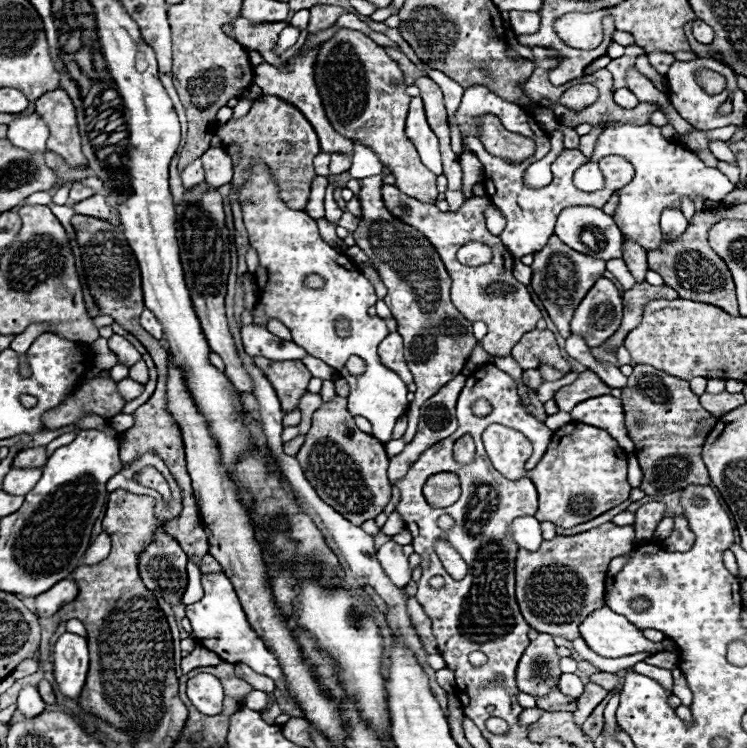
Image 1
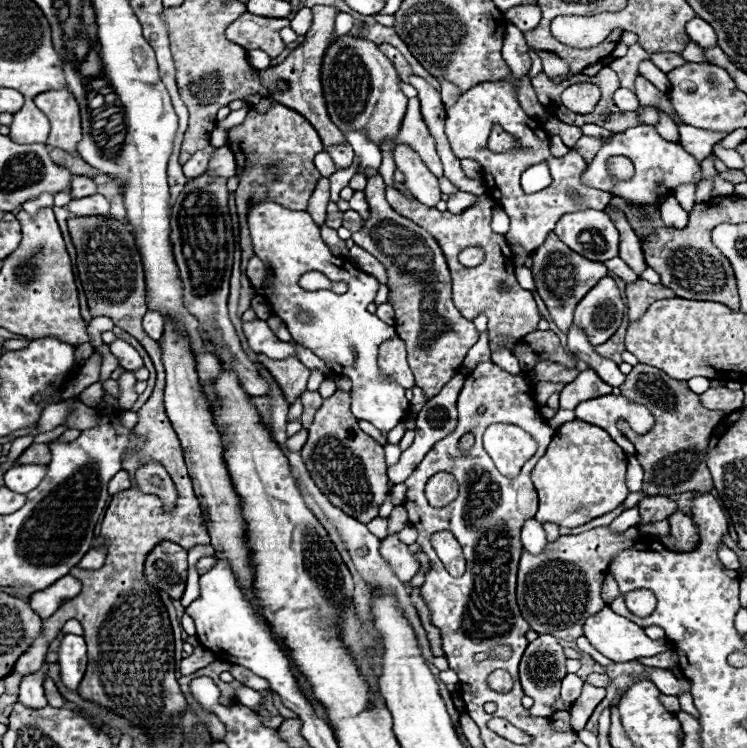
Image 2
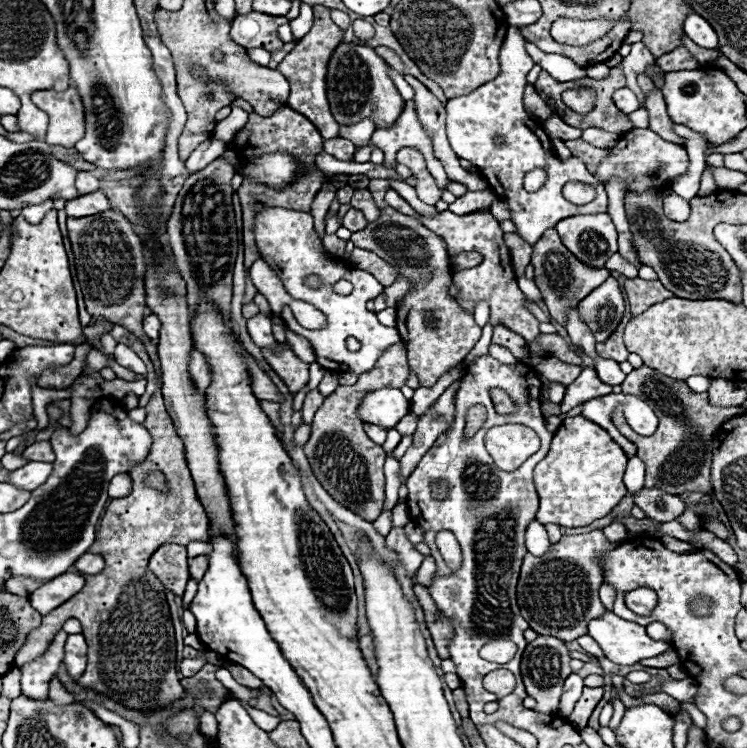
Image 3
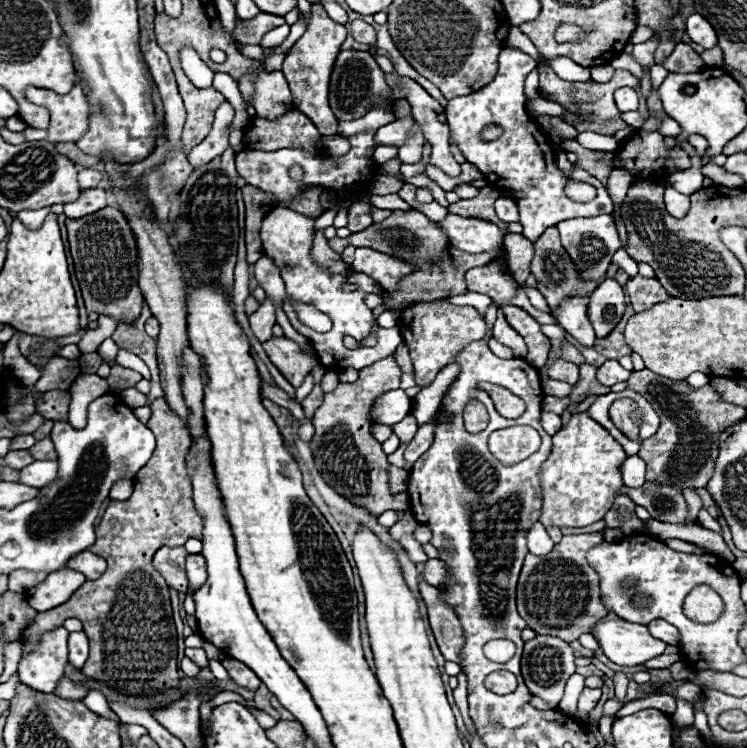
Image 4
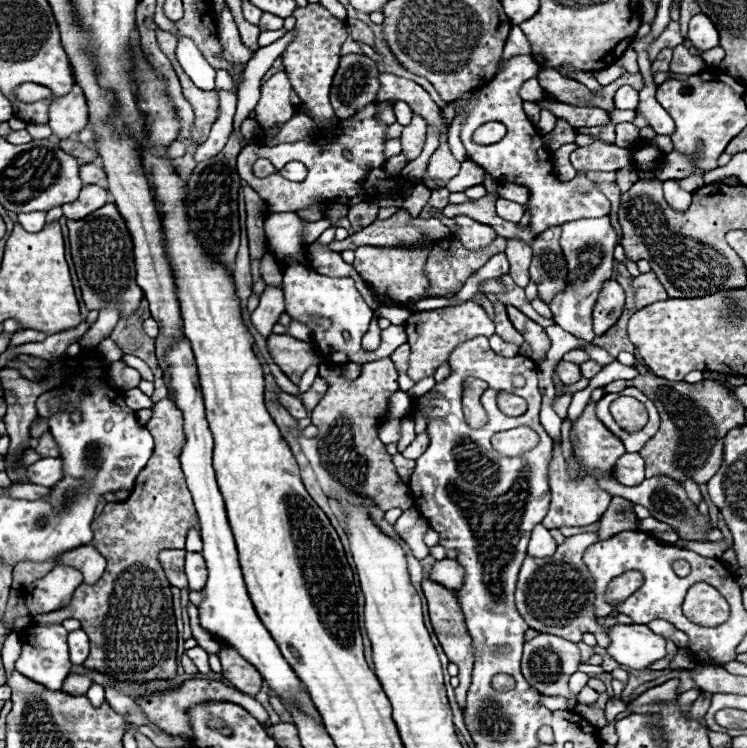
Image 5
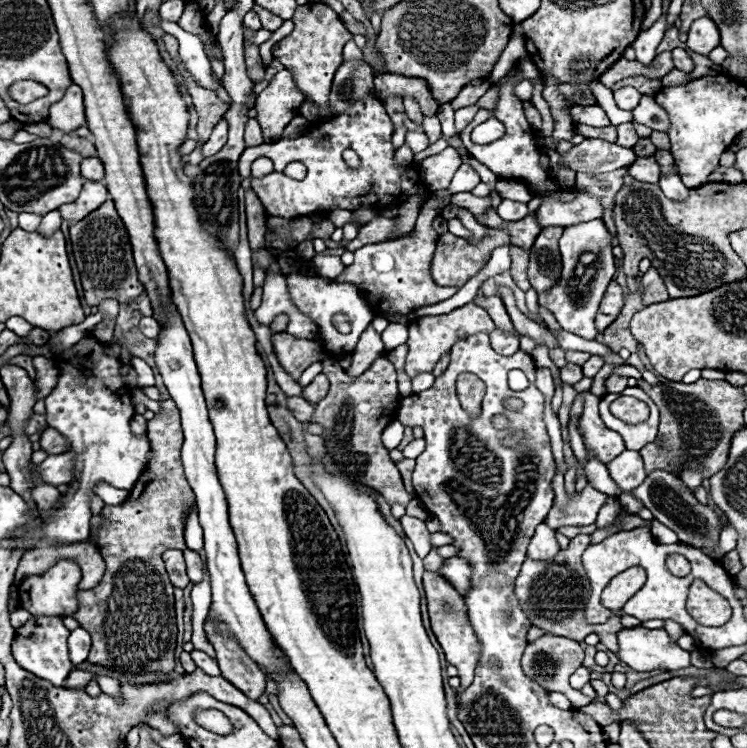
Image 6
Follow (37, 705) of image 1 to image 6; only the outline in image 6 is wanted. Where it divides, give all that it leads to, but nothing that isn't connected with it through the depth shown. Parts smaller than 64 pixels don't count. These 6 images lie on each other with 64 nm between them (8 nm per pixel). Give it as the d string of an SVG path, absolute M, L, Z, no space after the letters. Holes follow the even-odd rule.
M32 616L24 626L16 628L16 636L12 642L14 660L22 670L26 670L42 680L48 680L54 686L62 686L66 676L72 670L72 662L68 658L68 648L66 648L68 636L70 636L70 630L64 628L62 618L58 618L58 616Z

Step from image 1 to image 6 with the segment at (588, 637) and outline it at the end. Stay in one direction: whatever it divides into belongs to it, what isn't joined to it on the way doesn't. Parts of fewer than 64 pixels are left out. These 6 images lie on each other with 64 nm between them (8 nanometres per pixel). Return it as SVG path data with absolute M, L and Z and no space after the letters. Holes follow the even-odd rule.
M644 626L636 628L622 628L618 634L618 658L626 666L636 672L650 672L650 670L680 670L690 666L690 652L682 650L678 644L672 644L666 630L648 630Z

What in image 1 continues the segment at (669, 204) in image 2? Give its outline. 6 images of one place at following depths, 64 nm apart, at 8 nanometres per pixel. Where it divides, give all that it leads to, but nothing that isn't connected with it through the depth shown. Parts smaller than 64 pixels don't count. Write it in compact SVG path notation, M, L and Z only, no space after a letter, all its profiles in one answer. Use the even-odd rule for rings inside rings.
M664 210L660 218L660 226L662 226L662 234L666 236L666 240L674 242L684 232L684 228L688 228L688 222L684 220L682 212Z

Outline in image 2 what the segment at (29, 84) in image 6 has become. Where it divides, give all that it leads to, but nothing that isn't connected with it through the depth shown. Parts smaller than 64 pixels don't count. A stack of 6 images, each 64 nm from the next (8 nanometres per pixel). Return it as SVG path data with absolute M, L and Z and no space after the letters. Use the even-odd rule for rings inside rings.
M66 88L48 90L36 96L34 102L50 120L52 132L48 144L52 148L62 148L72 156L78 156L76 146L82 140L82 128L80 128L80 108L76 100L72 100L72 94Z

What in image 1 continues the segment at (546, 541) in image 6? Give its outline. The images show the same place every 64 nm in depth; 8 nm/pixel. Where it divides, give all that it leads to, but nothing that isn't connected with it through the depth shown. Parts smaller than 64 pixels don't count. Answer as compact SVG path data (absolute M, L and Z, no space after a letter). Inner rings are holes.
M520 516L508 526L510 538L524 550L536 550L542 544L540 522L534 516Z

